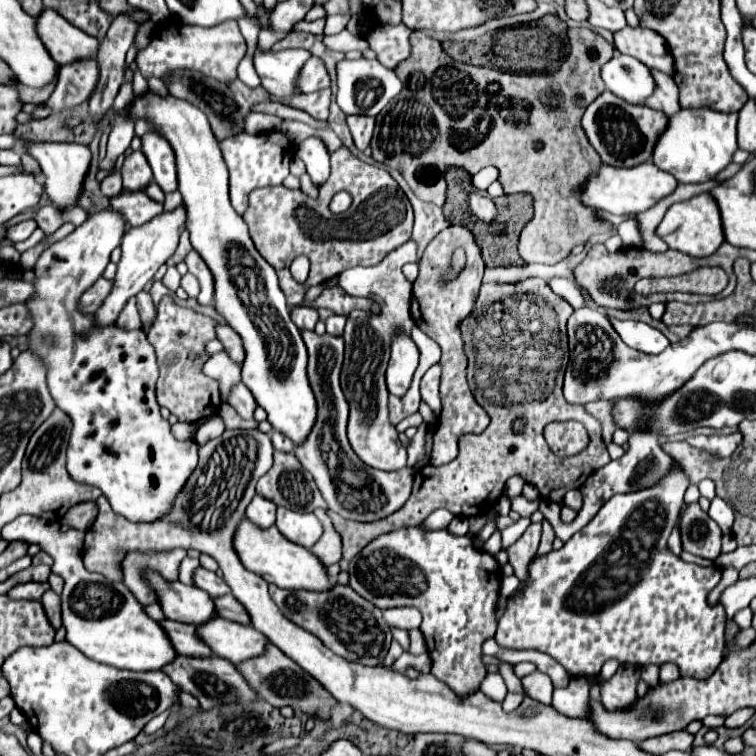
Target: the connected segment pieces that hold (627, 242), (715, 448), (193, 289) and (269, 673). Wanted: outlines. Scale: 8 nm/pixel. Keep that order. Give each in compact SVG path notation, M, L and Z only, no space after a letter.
M625 220L625 222L621 222L621 224L617 226L617 234L619 234L625 248L643 246L641 234L639 234L639 228L637 228L637 222L635 222L635 220Z
M733 432L727 436L689 436L689 444L697 446L701 450L707 450L715 456L731 456L735 452L735 448L741 444L741 432Z
M189 272L181 278L181 288L189 294L189 298L195 298L199 294L199 284L197 284L197 280Z
M267 642L267 652L263 652L263 656L243 660L243 664L235 664L235 668L239 668L239 672L243 672L243 678L247 680L247 684L251 684L251 688L255 688L255 694L261 700L265 700L277 708L291 706L291 708L299 708L299 710L307 712L309 716L317 714L317 718L329 718L329 708L335 704L331 694L317 680L307 676L307 672L303 668L299 668L291 658L287 658L271 642Z

